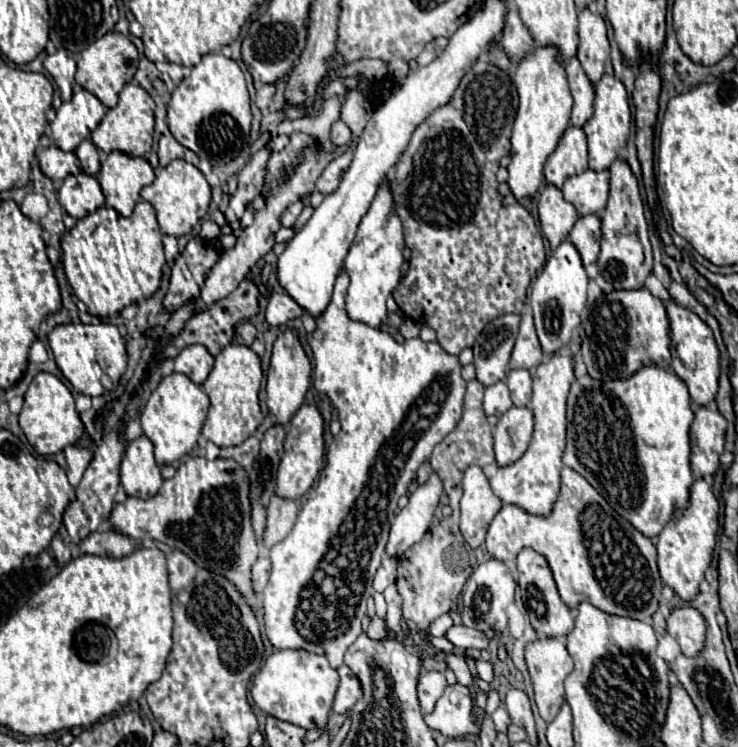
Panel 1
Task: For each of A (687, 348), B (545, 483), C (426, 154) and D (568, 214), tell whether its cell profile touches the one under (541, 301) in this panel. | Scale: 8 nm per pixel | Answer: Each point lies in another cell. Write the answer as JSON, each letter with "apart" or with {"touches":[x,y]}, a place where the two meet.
{"A":"apart","B":{"touches":[555,352]},"C":{"touches":[541,268]},"D":{"touches":[559,244]}}

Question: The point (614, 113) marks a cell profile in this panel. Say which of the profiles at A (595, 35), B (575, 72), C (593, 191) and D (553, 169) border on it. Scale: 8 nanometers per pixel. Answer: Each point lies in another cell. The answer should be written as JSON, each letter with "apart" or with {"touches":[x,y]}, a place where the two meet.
{"A":{"touches":[600,79]},"B":{"touches":[593,107]},"C":{"touches":[597,171]},"D":{"touches":[587,146]}}

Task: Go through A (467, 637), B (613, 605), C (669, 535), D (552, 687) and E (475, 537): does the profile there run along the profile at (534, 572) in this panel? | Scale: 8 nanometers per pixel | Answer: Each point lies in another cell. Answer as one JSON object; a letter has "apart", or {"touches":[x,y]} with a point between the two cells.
{"A":"apart","B":{"touches":[552,574]},"C":"apart","D":{"touches":[552,637]},"E":"apart"}

